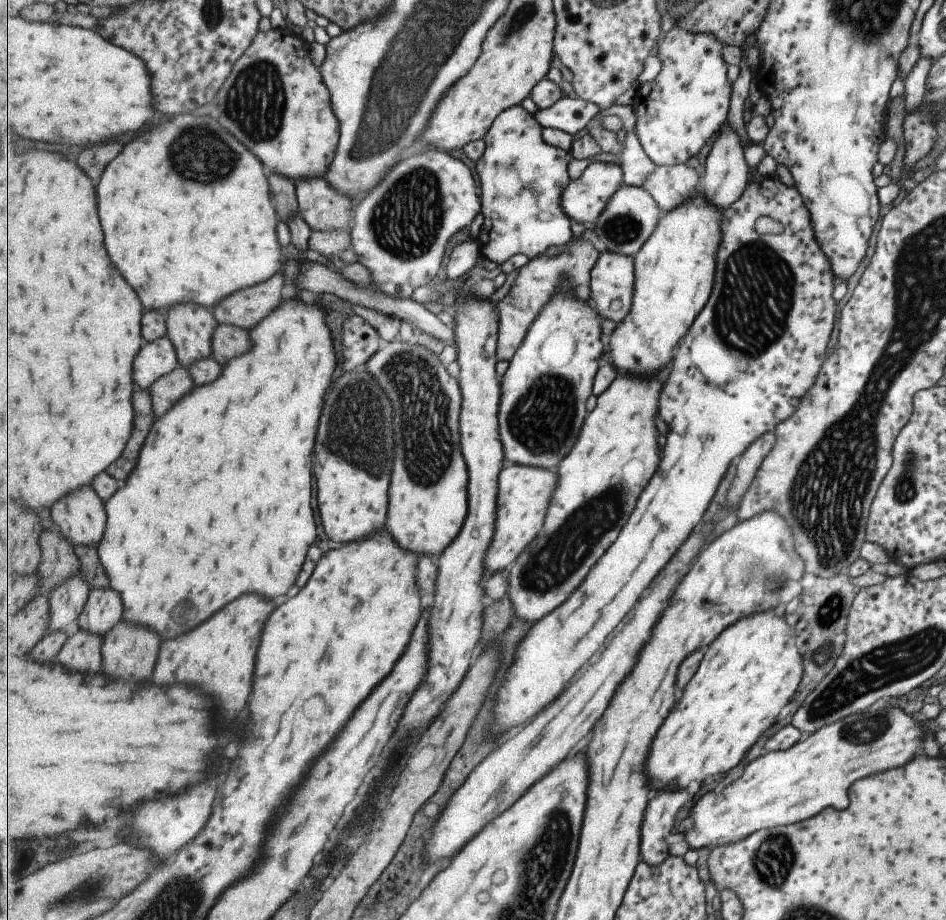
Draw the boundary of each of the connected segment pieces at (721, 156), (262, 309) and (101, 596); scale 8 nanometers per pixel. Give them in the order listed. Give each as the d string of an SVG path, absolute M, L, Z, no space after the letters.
M725 123L714 142L714 145L708 152L701 188L701 192L703 192L711 202L720 206L722 212L739 200L739 197L745 192L745 189L750 182L750 166L745 158L745 151L742 137L731 128L731 124Z
M277 274L273 280L265 280L265 284L255 284L249 292L235 292L235 296L225 299L225 304L217 303L211 312L221 323L237 324L249 330L281 304L283 286L285 278Z
M113 587L93 589L78 618L78 627L106 634L123 618L123 598Z

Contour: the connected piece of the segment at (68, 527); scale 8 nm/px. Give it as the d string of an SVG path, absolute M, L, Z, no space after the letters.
M93 486L81 488L81 492L73 492L55 503L48 517L57 528L74 544L75 548L97 547L103 542L104 532L107 531L107 510L103 500L97 496Z

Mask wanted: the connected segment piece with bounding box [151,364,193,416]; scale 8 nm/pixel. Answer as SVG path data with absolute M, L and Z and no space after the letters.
M179 365L175 371L163 376L153 384L153 408L157 408L157 416L163 416L177 400L181 400L193 388L193 378L187 367Z

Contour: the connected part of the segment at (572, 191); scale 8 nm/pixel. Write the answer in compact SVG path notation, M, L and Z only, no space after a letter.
M595 161L588 166L583 176L573 181L564 192L562 205L570 219L585 226L595 226L602 212L607 208L612 196L625 184L623 182L623 168L613 161Z

